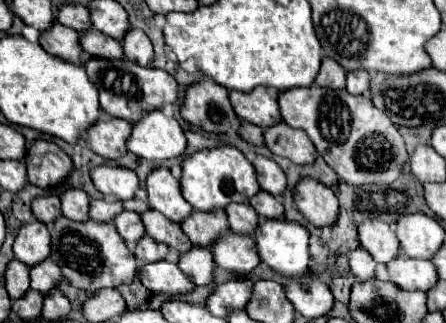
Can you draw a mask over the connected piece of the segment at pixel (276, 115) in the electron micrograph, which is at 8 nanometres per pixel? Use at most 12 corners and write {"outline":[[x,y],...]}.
{"outline":[[268,90],[230,92],[242,120],[262,130],[282,122]]}

